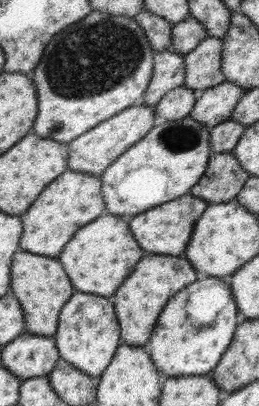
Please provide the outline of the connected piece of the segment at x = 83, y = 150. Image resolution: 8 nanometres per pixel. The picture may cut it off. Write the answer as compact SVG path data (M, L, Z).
M134 104L126 110L122 110L67 143L69 148L67 170L101 175L128 147L146 136L158 121L159 119L155 116L155 107L152 106Z

